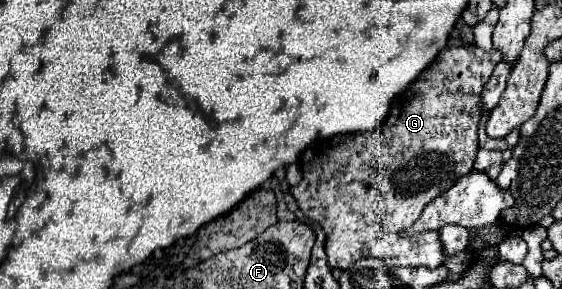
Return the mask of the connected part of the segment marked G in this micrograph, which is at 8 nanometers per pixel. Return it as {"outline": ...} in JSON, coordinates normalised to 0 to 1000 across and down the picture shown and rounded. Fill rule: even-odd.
{"outline":[[[799,163],[799,170],[788,170],[774,211],[717,315],[710,322],[696,370],[692,370],[692,391],[689,405],[674,426],[671,446],[664,453],[649,453],[649,460],[614,460],[614,467],[596,467],[596,474],[585,474],[585,481],[571,481],[564,495],[553,495],[532,543],[532,571],[536,571],[536,592],[539,592],[539,619],[532,626],[532,640],[518,647],[518,675],[525,682],[532,723],[539,730],[539,744],[553,765],[564,765],[575,799],[578,799],[578,875],[582,875],[582,910],[596,931],[617,931],[625,910],[639,903],[639,896],[649,896],[649,889],[674,889],[681,896],[689,917],[724,917],[724,924],[735,924],[735,917],[753,917],[753,924],[781,924],[788,903],[792,903],[792,882],[785,875],[785,855],[781,855],[781,806],[778,799],[760,799],[760,806],[738,806],[738,813],[724,813],[721,799],[746,758],[749,744],[749,723],[756,716],[756,702],[770,696],[781,668],[792,668],[799,647],[806,647],[806,633],[813,619],[820,619],[824,606],[831,606],[838,585],[842,585],[842,557],[845,557],[845,536],[849,536],[849,433],[852,433],[852,329],[867,287],[867,273],[874,266],[874,246],[881,239],[881,225],[891,211],[891,190],[884,176],[870,176],[863,183],[859,170],[852,163]]]}

